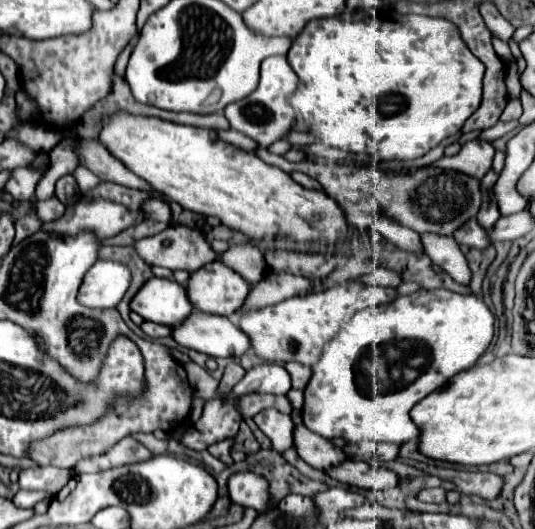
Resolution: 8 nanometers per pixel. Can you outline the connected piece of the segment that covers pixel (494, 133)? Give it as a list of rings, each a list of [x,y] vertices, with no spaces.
[[[499,120],[499,122],[497,122],[495,126],[491,126],[489,130],[483,130],[479,138],[483,138],[483,140],[489,140],[489,142],[493,142],[493,140],[501,138],[503,134],[507,134],[507,132],[515,130],[517,126],[519,126],[519,120],[509,120],[509,122],[501,122],[501,120]]]

